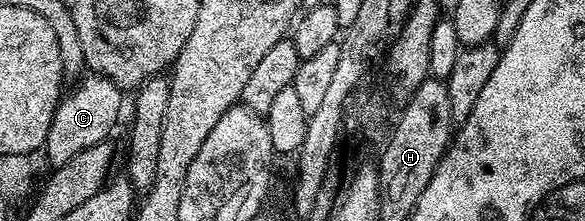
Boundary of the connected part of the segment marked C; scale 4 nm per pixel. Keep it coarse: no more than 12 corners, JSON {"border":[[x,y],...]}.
{"border":[[86,74],[57,104],[43,155],[62,167],[106,142],[122,88]]}

